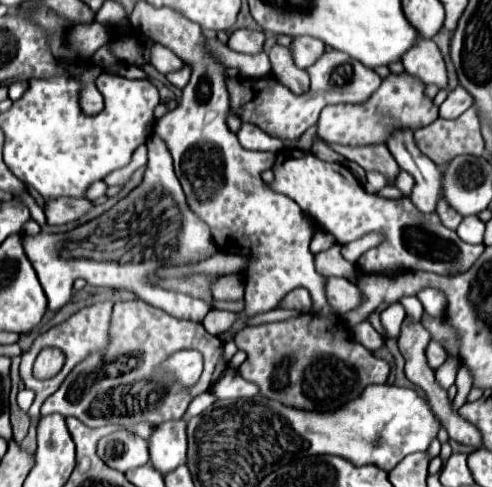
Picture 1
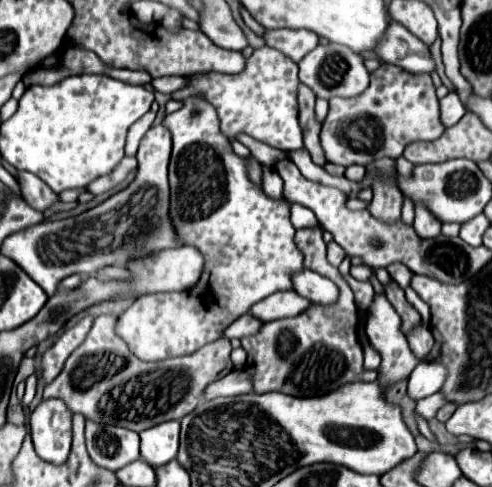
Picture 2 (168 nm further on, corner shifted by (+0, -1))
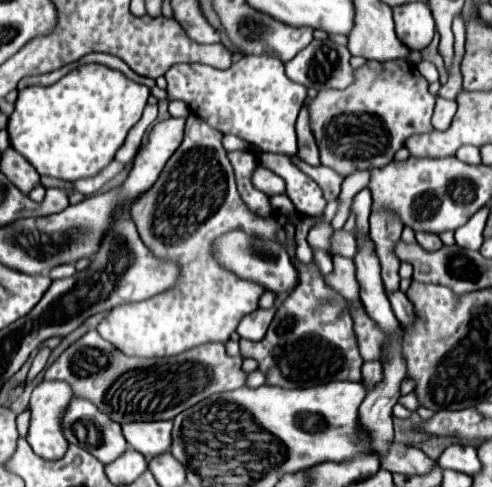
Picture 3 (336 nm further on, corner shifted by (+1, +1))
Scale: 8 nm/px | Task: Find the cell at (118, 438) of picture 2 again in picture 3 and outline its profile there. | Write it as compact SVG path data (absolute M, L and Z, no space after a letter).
M72 398L68 412L62 420L62 428L64 428L64 436L70 444L78 444L84 450L88 450L94 458L98 458L102 464L110 464L114 462L118 456L122 456L128 450L128 442L122 434L122 426L114 420L110 420L106 414L102 414L92 402L84 400L84 398Z

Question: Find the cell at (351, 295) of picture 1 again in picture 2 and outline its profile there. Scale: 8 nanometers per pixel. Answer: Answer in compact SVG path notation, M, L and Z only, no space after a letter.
M313 270L295 272L291 276L291 282L293 282L293 290L299 296L303 296L315 304L333 304L339 296L337 286L329 278L317 274Z

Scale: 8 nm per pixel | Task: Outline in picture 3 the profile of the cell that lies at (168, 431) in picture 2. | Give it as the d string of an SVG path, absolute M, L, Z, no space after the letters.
M172 420L166 422L134 422L124 424L122 432L128 440L128 444L144 454L146 460L164 454L170 450L172 444Z

